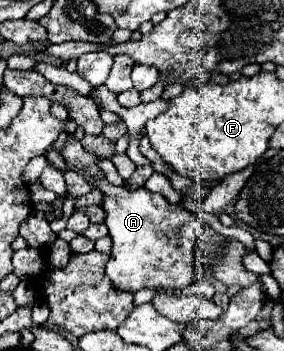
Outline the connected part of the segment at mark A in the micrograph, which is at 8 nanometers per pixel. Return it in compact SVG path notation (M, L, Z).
M106 179L94 181L94 187L104 193L104 211L110 237L114 241L106 275L114 289L136 293L140 289L182 289L196 279L194 247L202 235L202 221L182 205L164 201L162 195L146 189L128 191L114 187Z

